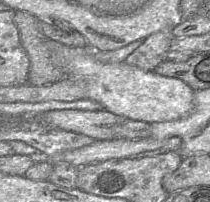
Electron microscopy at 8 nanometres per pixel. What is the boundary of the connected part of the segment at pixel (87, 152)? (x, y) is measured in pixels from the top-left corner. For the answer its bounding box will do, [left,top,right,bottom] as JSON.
[31,136,182,168]

